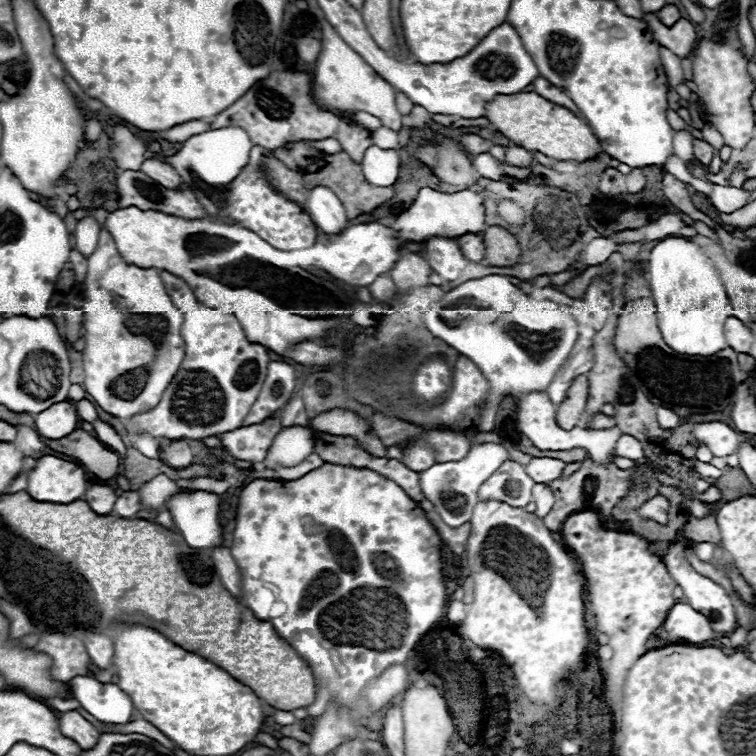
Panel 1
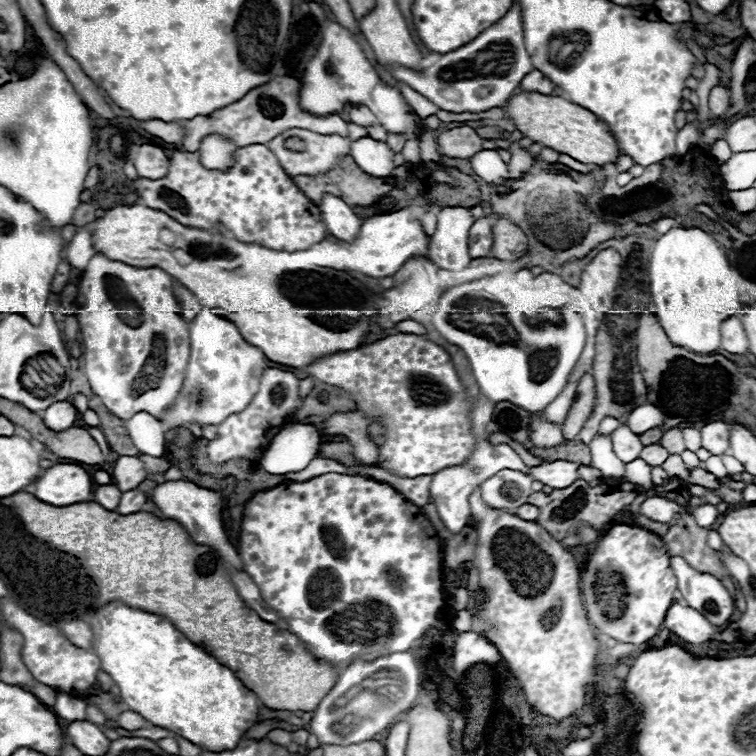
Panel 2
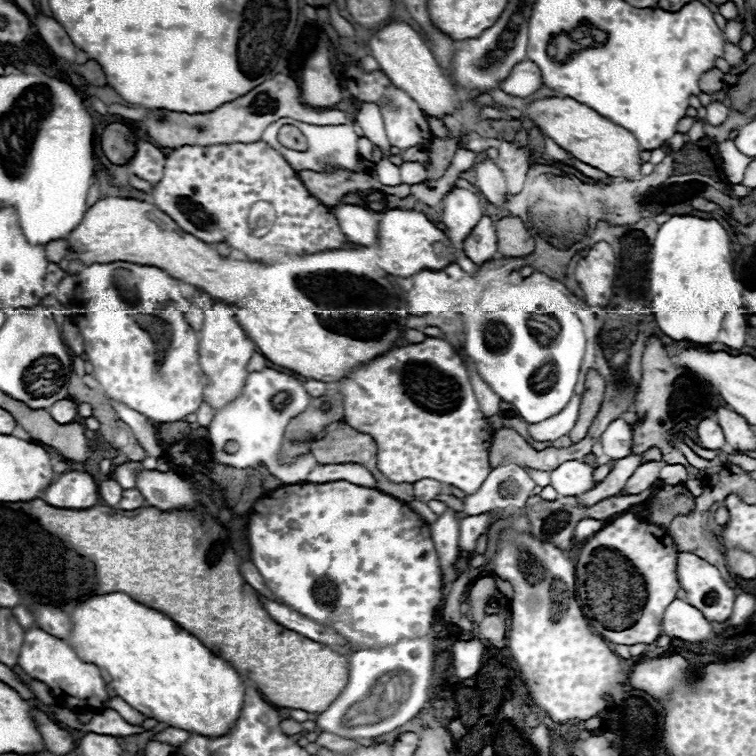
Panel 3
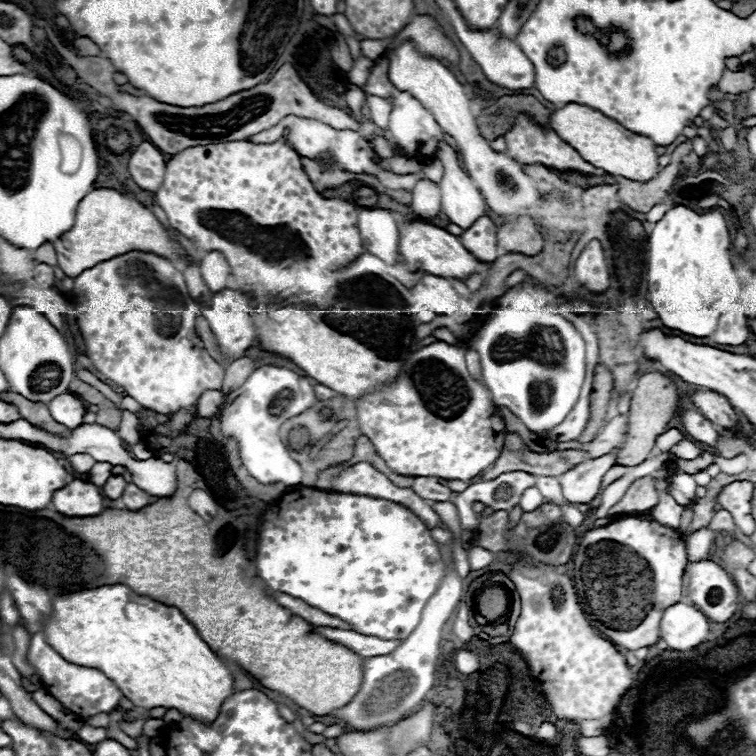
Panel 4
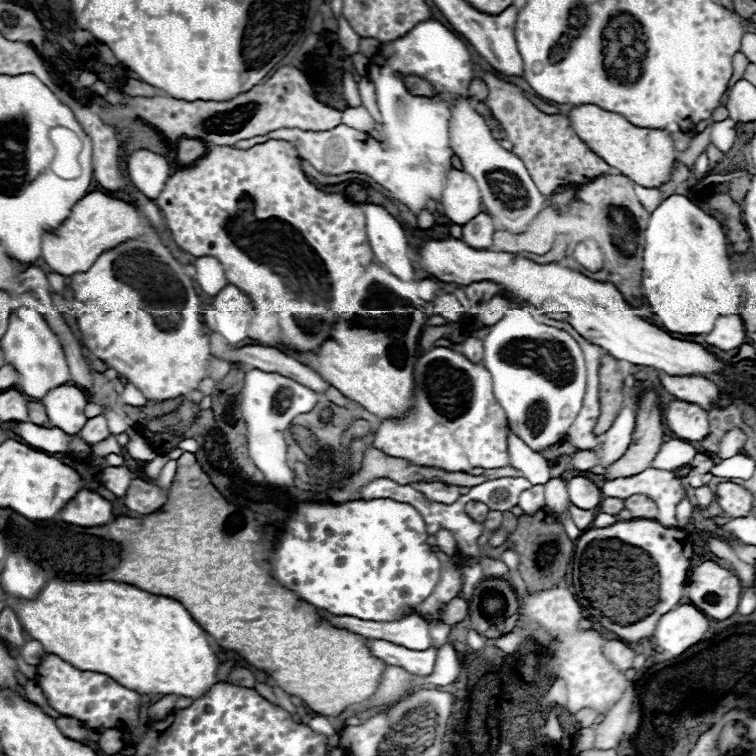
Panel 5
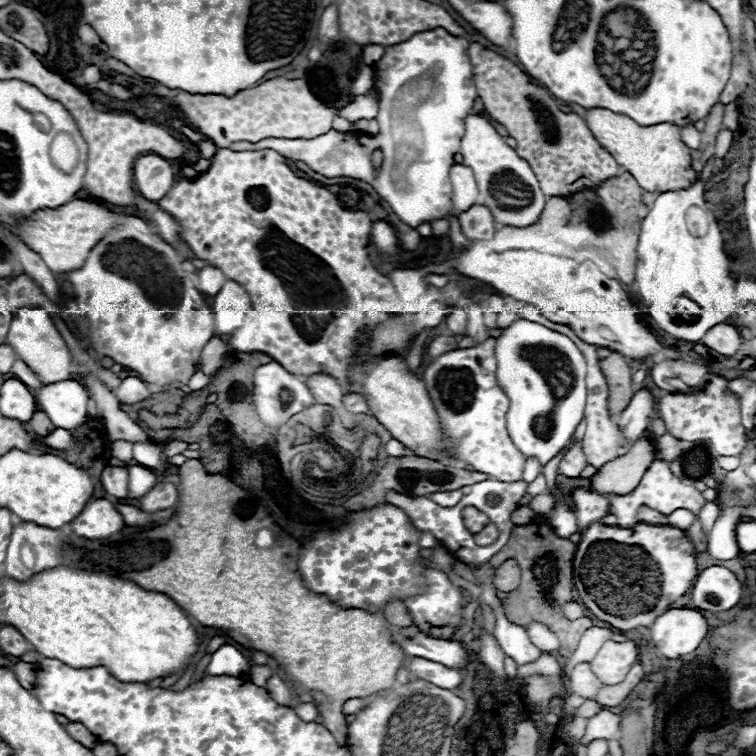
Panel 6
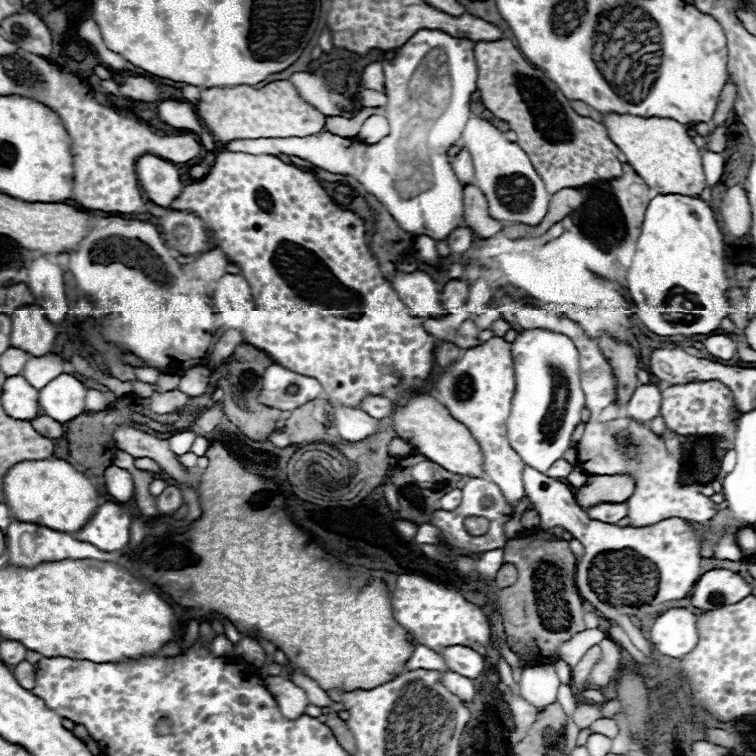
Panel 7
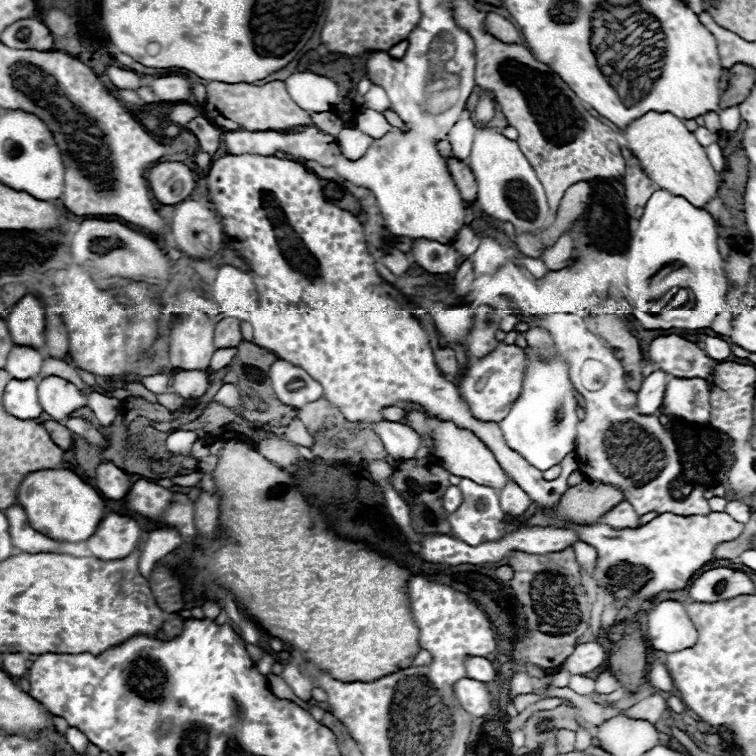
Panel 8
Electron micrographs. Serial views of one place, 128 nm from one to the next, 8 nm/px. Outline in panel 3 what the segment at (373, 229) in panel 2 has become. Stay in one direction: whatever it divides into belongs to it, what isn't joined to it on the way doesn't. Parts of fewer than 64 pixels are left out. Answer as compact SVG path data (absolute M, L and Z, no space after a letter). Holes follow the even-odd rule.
M388 210L380 220L380 242L376 254L382 258L382 268L388 274L408 278L420 270L444 270L456 260L450 238L436 228L422 212Z

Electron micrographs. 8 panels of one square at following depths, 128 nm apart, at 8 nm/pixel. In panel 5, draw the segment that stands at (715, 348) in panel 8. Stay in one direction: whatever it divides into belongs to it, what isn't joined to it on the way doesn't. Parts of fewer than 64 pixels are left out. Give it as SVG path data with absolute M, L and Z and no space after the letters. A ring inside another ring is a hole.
M738 314L718 318L718 322L714 324L714 330L704 336L704 342L720 350L740 348L746 342L746 330L744 330L742 318Z

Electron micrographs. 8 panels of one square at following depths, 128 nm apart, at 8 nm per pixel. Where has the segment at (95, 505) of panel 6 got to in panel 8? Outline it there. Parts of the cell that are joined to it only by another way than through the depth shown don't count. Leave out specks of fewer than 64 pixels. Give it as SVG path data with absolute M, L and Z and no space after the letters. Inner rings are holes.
M108 514L98 530L86 540L86 546L100 560L122 560L142 542L142 528L130 516Z

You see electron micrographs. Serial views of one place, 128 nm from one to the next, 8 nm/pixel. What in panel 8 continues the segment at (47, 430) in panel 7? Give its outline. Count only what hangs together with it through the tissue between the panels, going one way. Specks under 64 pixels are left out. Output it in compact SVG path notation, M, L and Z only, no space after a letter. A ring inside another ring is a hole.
M50 420L50 422L44 422L44 428L48 430L50 438L54 438L54 442L56 442L62 450L70 450L70 448L72 448L72 444L74 444L74 434L72 434L66 426Z

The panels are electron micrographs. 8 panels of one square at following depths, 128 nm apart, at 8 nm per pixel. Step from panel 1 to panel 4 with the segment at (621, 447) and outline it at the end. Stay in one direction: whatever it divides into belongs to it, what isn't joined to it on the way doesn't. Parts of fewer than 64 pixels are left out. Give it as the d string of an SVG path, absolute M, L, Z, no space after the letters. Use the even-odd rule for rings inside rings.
M616 416L612 420L608 420L606 426L598 432L598 438L594 438L594 442L588 444L586 460L600 458L600 456L608 454L610 450L614 450L616 446L622 446L624 434L626 434L626 418L624 416Z

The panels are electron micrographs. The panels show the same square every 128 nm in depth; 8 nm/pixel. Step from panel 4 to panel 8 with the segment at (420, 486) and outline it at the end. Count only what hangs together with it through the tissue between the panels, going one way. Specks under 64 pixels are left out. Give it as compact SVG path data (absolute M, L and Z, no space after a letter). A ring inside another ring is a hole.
M448 486L448 490L446 490L446 494L444 494L444 508L448 510L448 512L454 512L460 504L462 504L462 492L460 492L460 488L458 486Z

